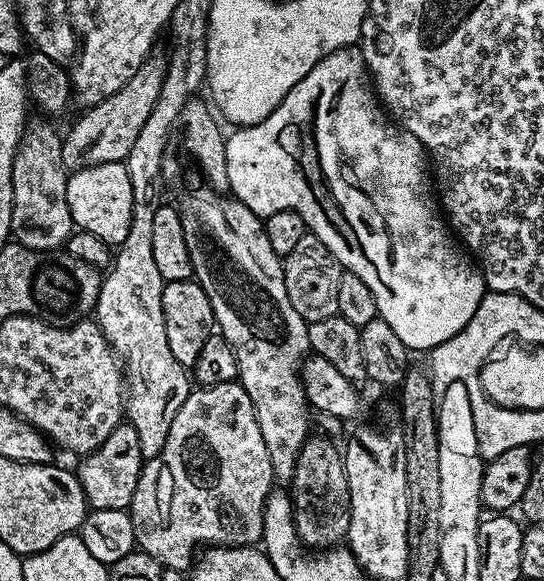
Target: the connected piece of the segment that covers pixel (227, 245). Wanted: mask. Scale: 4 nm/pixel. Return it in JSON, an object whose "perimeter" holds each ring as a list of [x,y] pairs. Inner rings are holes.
{"perimeter":[[[217,189],[190,190],[176,202],[180,224],[184,230],[184,244],[188,246],[188,256],[194,269],[193,281],[204,288],[212,304],[217,333],[236,352],[238,361],[237,381],[242,383],[244,392],[252,400],[256,412],[256,424],[260,424],[260,436],[264,436],[264,448],[268,448],[268,460],[272,460],[274,477],[279,483],[289,483],[300,448],[311,433],[311,407],[306,400],[300,373],[302,363],[310,350],[308,323],[292,308],[288,292],[284,288],[283,259],[272,252],[268,244],[263,219],[253,214],[244,203],[233,197],[221,198]]]}

